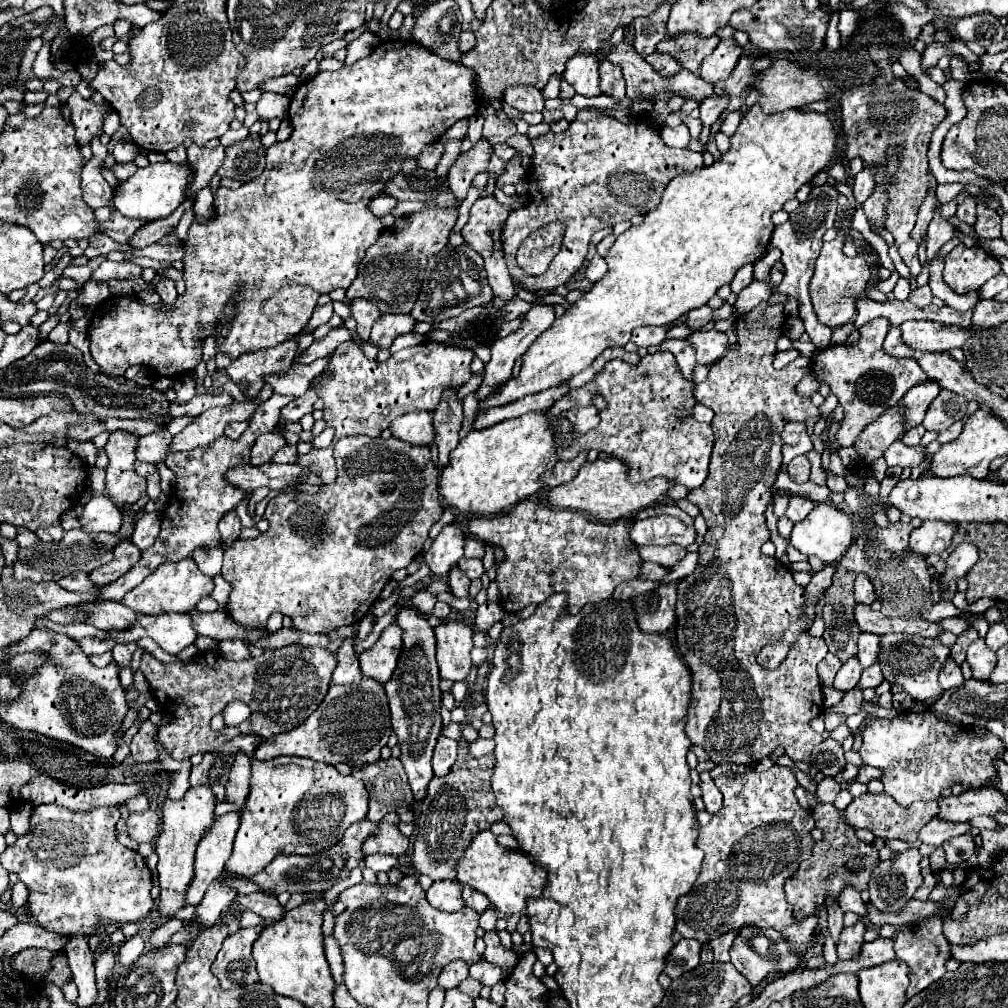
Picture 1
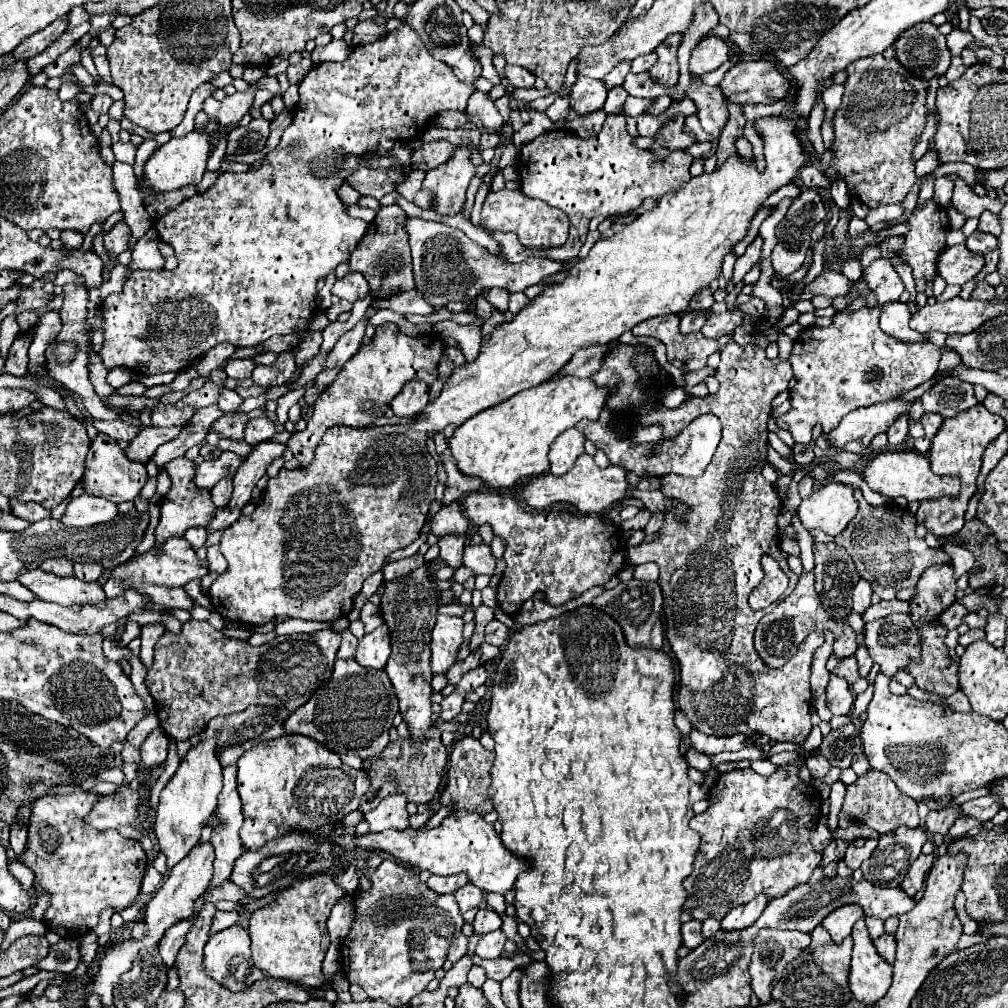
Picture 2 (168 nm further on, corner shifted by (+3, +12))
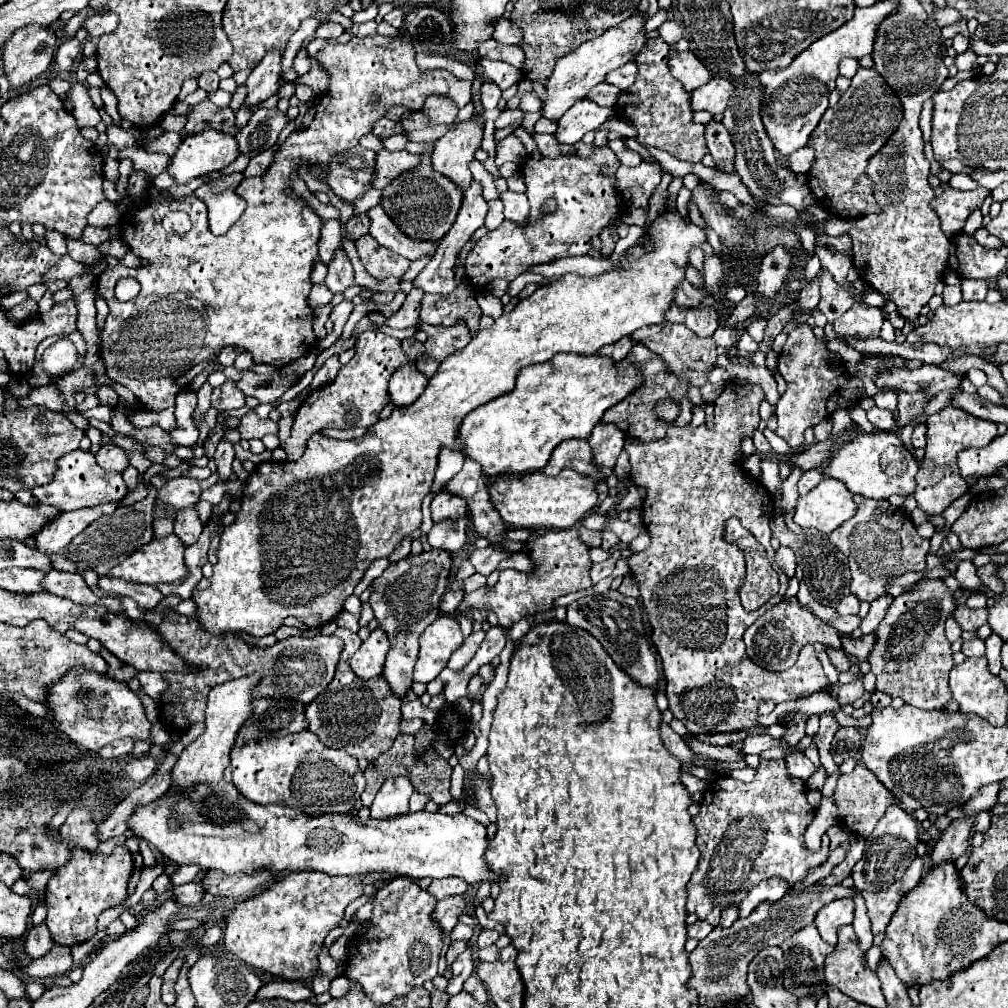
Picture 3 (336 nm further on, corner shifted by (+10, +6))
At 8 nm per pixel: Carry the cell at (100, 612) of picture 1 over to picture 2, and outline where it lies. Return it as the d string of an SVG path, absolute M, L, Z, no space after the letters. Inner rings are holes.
M23 568L17 574L17 582L21 582L25 588L29 588L39 600L57 602L65 606L73 604L95 604L105 600L103 586L97 584L85 584L77 580L75 576L57 576L51 572L45 572L41 568Z

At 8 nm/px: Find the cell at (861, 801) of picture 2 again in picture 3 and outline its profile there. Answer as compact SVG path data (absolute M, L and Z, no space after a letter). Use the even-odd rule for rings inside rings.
M858 764L850 774L842 774L838 778L834 800L836 800L842 824L850 832L864 838L870 836L870 832L874 830L882 814L886 814L886 806L896 804L896 798L890 794L890 790L886 790L886 786L882 786L882 782L878 782L878 778L874 778L874 774L870 774L870 770L866 770L866 766L862 764Z

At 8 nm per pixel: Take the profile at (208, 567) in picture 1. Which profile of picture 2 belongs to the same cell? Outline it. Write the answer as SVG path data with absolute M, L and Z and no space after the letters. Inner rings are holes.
M193 526L193 528L189 528L187 532L185 532L185 536L183 536L195 550L199 550L201 546L205 546L205 540L207 540L207 530L205 528L201 528L201 526Z

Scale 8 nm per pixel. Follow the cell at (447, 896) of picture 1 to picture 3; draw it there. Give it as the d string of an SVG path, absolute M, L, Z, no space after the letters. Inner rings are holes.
M442 878L442 880L432 880L432 884L428 886L428 892L436 900L442 900L452 894L464 894L466 888L468 888L468 884L462 882L462 878Z

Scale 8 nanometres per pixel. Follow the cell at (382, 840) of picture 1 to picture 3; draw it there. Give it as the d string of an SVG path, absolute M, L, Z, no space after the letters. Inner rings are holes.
M388 778L370 806L370 818L394 818L408 814L408 800L414 788L406 778Z

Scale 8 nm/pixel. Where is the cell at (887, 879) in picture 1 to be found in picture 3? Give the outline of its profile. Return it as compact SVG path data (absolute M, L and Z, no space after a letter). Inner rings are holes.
M890 806L886 810L886 816L878 822L874 832L866 838L864 856L852 870L854 888L858 888L860 892L878 892L892 886L898 878L902 878L910 862L916 858L916 844L918 844L916 820L900 806Z

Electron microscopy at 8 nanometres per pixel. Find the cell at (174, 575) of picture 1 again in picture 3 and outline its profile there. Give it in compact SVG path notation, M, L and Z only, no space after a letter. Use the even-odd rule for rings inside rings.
M176 534L152 540L146 546L138 548L128 560L112 568L108 576L152 586L162 582L176 582L188 574L184 550L186 546Z

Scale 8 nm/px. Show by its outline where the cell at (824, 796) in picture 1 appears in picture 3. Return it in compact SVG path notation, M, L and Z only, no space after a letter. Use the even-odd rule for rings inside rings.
M794 752L790 756L784 758L786 760L786 766L788 766L788 772L800 780L808 780L814 772L816 772L816 766L802 754L802 752Z

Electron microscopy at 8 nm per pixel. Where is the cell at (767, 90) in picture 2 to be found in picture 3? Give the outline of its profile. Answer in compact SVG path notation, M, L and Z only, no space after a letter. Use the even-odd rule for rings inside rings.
M714 76L708 84L696 88L692 92L692 110L708 110L712 114L722 114L734 96L734 86L728 78Z

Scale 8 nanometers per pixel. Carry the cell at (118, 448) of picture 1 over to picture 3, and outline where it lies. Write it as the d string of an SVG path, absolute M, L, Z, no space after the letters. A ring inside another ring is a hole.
M74 450L64 454L58 460L58 470L54 474L54 480L46 486L34 488L32 494L38 498L38 502L46 506L58 506L58 510L66 512L66 510L78 510L86 506L98 506L104 502L120 502L128 494L128 488L120 472L106 472L98 466L94 452Z

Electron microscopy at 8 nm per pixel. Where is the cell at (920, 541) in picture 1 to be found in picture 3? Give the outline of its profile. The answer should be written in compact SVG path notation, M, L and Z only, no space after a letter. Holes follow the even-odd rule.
M944 408L928 418L928 434L926 434L926 454L920 464L920 470L916 474L918 488L914 492L914 498L918 502L918 508L926 516L940 516L956 498L968 492L968 482L958 474L958 452L970 446L986 446L992 442L996 434L996 424L990 420L982 420L976 416L966 414L958 408Z

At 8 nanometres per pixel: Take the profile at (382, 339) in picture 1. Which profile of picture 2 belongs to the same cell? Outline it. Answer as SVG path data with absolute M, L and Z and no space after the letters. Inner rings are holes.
M409 290L409 292L401 292L399 296L395 296L393 300L375 300L373 302L373 308L381 310L381 308L389 308L397 314L423 314L423 316L429 316L435 312L435 306L431 306L417 290Z

